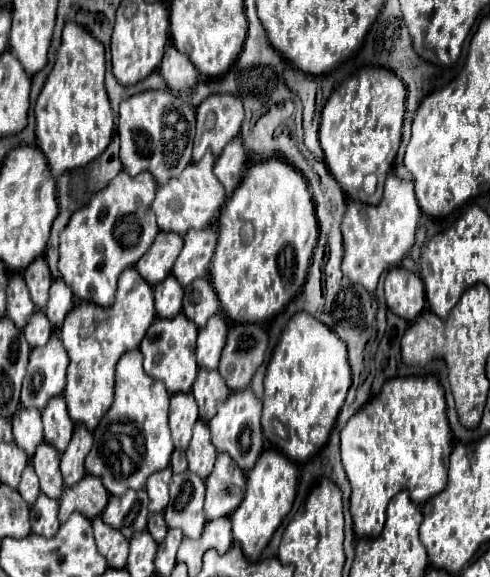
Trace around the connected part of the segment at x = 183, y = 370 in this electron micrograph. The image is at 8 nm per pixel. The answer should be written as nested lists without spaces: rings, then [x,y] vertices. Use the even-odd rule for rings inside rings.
[[[178,314],[172,320],[156,318],[156,322],[148,328],[148,332],[140,344],[140,350],[144,354],[144,370],[148,370],[148,374],[152,374],[152,378],[160,378],[162,382],[166,382],[170,394],[192,390],[192,384],[198,374],[198,364],[194,358],[196,336],[198,336],[196,326],[192,326],[192,322],[188,322],[188,318],[184,318],[184,314]]]

